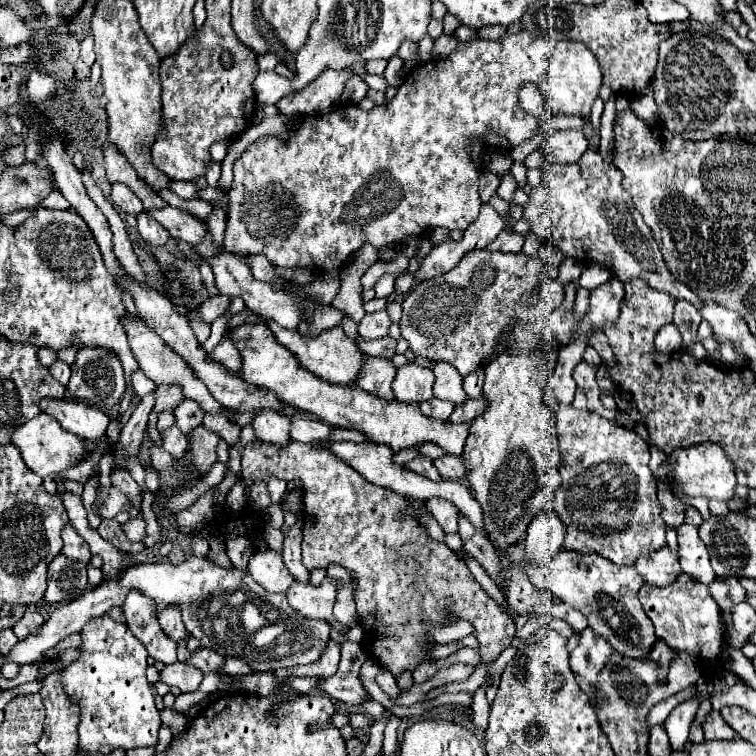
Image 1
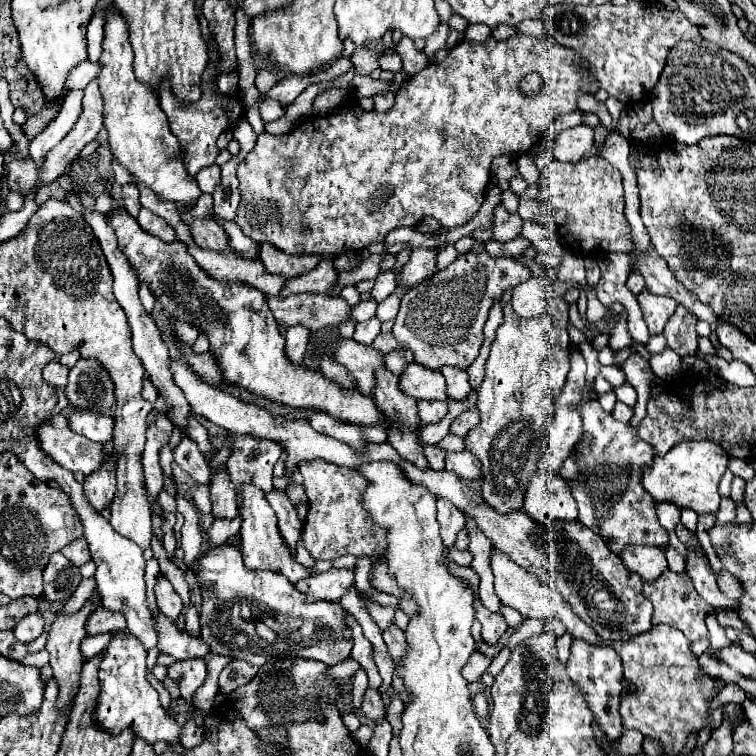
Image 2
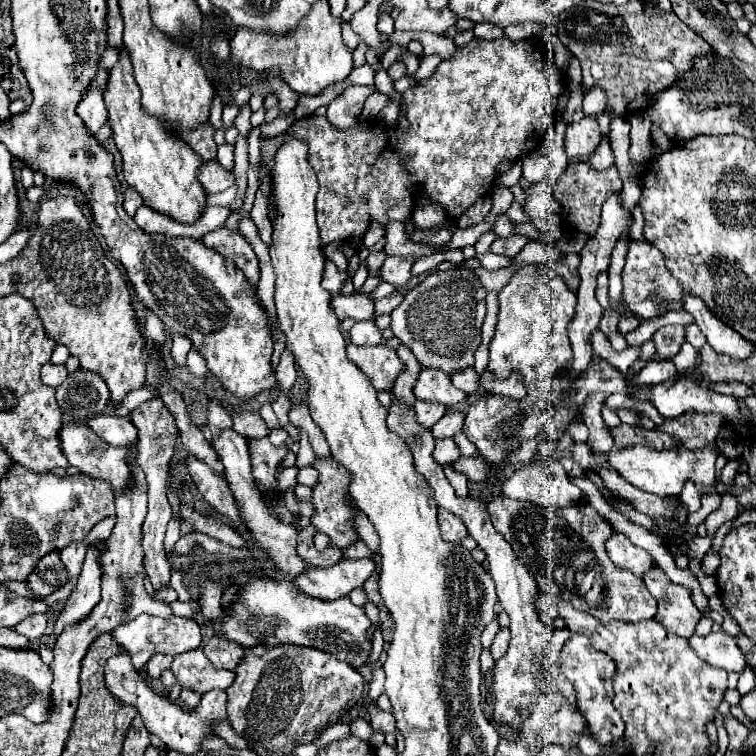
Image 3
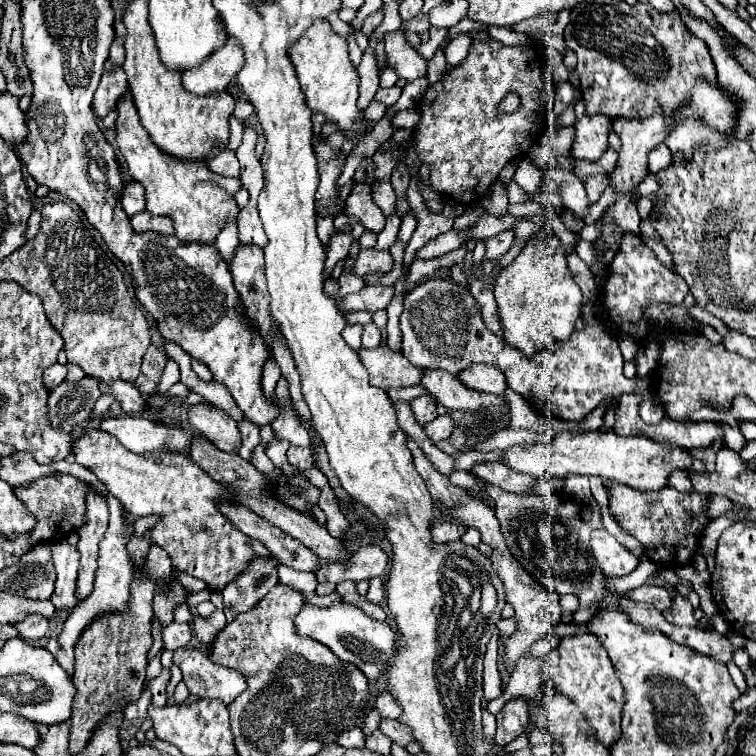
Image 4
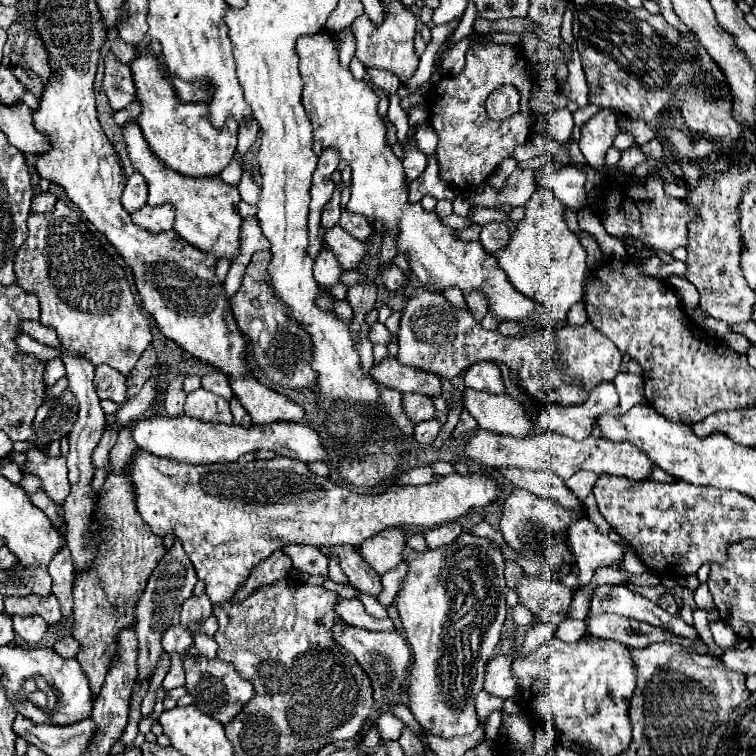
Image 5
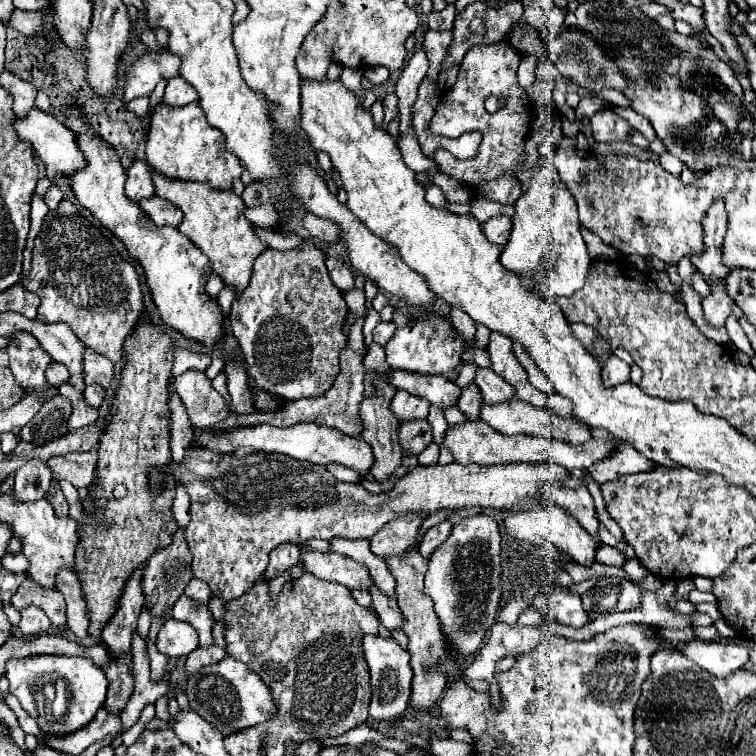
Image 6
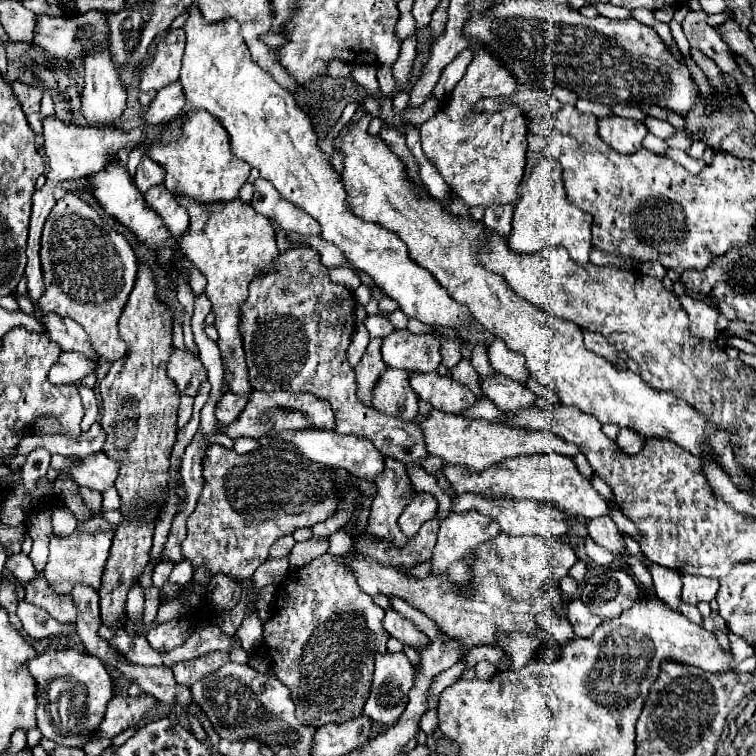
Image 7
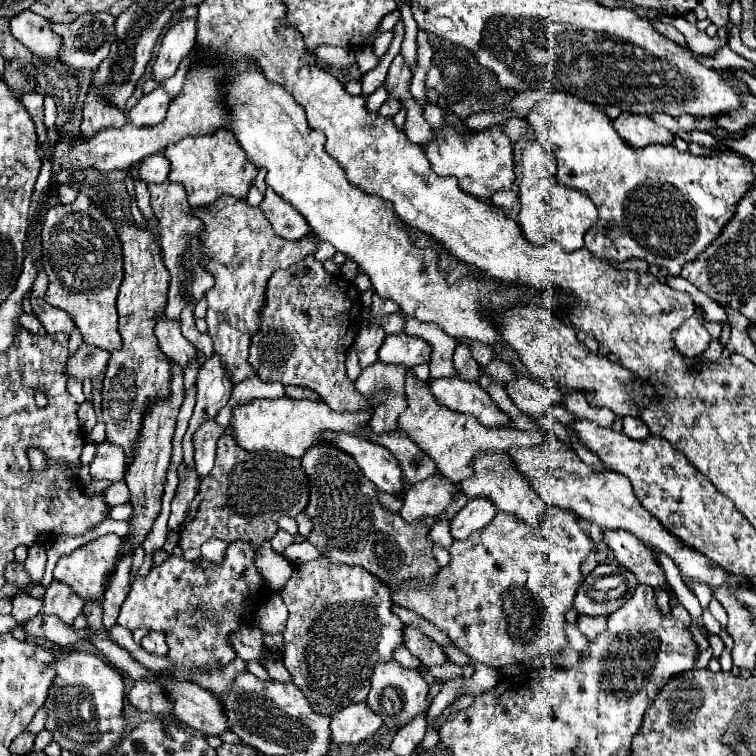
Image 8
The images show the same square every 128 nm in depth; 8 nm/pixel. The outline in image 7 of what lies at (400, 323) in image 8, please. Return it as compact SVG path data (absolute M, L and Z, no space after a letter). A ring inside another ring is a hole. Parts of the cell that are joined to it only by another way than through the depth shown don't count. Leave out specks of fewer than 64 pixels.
M368 314L364 320L364 326L370 332L370 336L386 338L388 334L394 332L394 326L390 324L390 320L386 316L380 316L380 314Z

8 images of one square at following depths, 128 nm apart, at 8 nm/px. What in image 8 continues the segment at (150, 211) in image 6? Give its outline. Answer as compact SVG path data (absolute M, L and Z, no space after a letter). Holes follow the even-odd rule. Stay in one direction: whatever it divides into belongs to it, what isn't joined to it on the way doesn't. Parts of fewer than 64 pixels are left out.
M162 182L162 184L148 184L150 192L150 204L154 210L154 216L158 220L158 244L162 248L162 260L166 270L170 272L170 290L168 290L168 302L166 302L166 316L178 318L178 314L188 306L204 298L206 290L214 286L214 276L206 270L206 264L210 258L202 252L200 234L204 228L204 222L192 214L192 206L188 204L188 194L182 184L178 182Z

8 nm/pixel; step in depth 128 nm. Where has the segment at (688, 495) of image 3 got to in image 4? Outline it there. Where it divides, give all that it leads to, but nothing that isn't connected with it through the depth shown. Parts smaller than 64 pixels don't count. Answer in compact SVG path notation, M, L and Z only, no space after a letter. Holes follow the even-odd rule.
M676 470L668 476L668 486L676 488L676 490L692 490L692 484L690 484L690 478L682 472L682 470Z

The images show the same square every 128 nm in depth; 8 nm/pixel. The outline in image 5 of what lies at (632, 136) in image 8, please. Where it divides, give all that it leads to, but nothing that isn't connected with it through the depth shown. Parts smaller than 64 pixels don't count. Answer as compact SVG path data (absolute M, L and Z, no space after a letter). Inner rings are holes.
M602 110L584 124L580 150L594 170L604 168L604 154L612 146L618 132L618 120L612 110Z

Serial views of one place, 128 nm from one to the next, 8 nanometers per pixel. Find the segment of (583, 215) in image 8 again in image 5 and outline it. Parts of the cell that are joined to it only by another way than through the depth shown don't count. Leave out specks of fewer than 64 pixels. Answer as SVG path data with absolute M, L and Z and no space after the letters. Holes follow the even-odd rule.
M538 186L524 206L526 214L516 224L516 232L504 250L500 250L498 266L506 272L508 280L524 296L536 300L546 308L546 316L538 316L540 328L556 328L566 320L568 310L582 300L586 278L586 250L578 236L568 230L564 212L566 206L552 196L548 188Z

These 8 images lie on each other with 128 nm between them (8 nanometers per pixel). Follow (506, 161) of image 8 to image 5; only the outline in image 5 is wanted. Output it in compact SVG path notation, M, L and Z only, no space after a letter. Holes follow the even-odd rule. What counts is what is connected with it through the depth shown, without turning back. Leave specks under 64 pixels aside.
M476 42L466 52L466 66L456 76L444 76L434 88L434 104L430 106L430 126L438 134L438 166L440 178L456 184L458 188L468 188L484 182L504 158L514 154L514 148L524 144L530 126L530 88L532 80L526 76L526 58L520 48L508 44ZM512 84L522 100L520 110L508 120L490 120L486 116L484 102L492 90L498 86Z

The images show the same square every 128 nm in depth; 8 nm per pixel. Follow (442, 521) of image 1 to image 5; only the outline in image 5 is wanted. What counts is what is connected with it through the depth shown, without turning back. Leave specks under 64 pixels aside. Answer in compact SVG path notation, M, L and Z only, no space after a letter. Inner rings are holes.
M446 522L446 524L442 524L442 526L436 526L436 528L428 530L428 532L424 534L424 538L426 538L428 548L434 550L434 548L440 548L440 546L444 546L444 544L454 542L454 540L460 536L460 532L462 532L462 526L460 526L458 522Z

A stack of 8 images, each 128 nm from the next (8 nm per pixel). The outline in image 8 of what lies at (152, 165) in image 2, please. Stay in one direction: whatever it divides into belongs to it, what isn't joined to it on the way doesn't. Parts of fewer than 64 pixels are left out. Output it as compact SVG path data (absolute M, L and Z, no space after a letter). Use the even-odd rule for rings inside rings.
M242 198L218 200L210 208L192 212L206 224L202 232L204 252L210 256L206 270L210 270L216 278L216 284L206 292L206 324L210 326L208 336L214 342L214 354L220 358L224 370L232 370L230 382L238 384L256 374L248 362L248 348L252 340L252 332L248 328L258 328L262 322L268 278L274 270L288 268L304 256L314 254L320 240L314 232L308 232L300 240L284 240L274 232L262 210L258 206L250 206Z

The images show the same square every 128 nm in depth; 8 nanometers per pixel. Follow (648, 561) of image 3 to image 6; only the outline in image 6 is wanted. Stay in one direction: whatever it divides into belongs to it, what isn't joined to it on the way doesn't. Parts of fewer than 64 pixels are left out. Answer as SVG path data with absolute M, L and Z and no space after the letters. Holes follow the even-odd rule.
M544 506L544 508L536 508L536 510L502 512L502 524L506 528L508 538L512 538L512 540L530 542L534 546L552 544L558 550L570 554L582 566L592 566L594 564L594 552L598 548L598 542L578 524L578 520L574 520L572 514L568 514L568 510L564 510L560 506Z

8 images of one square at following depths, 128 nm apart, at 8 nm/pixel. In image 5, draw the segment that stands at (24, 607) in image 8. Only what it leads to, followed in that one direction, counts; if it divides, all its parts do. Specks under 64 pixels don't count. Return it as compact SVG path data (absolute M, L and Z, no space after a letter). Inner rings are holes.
M34 614L34 616L12 616L14 620L14 632L24 640L24 642L38 642L42 640L48 624L44 622L42 616Z

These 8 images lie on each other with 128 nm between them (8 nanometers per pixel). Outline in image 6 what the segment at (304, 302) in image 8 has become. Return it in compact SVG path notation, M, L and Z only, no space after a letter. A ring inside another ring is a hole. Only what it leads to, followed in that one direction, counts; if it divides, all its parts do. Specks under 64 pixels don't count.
M304 240L302 246L286 252L266 250L254 262L250 286L242 292L240 298L232 302L228 318L232 322L232 332L242 348L254 390L284 400L298 400L306 396L322 396L336 380L340 372L340 352L348 342L342 330L348 316L348 306L342 292L328 278L324 260L326 254L310 240ZM410 420L398 426L398 444L406 456L418 456L432 442L432 428L426 420Z

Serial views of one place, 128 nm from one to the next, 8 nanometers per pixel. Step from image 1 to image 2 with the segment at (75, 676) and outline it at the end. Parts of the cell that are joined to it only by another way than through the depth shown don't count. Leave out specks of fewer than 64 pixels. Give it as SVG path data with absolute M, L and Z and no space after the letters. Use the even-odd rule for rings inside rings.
M126 630L116 632L110 646L104 650L104 660L100 664L98 678L102 686L98 706L96 706L98 726L114 734L118 734L124 728L132 728L136 736L150 740L150 744L158 740L180 744L182 726L176 722L176 718L168 710L162 708L158 700L158 692L146 680L146 648L136 636L130 636L130 632Z

